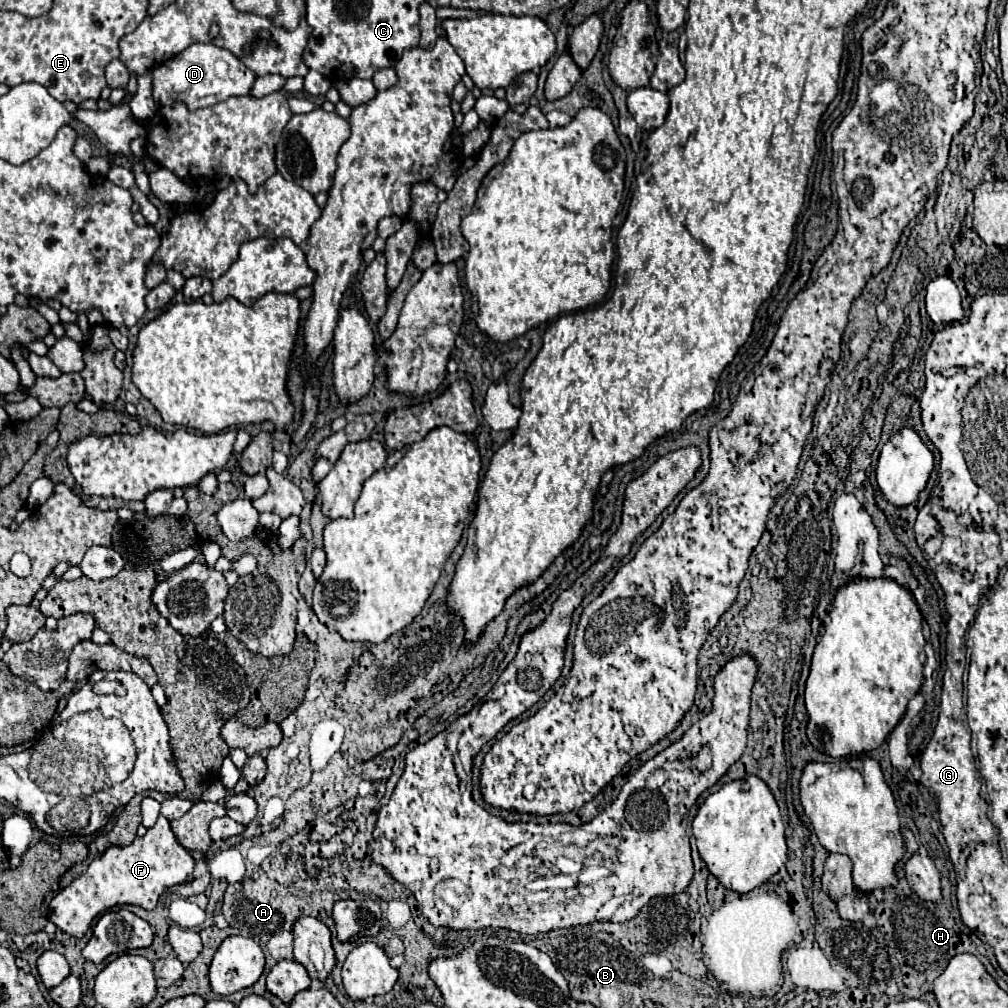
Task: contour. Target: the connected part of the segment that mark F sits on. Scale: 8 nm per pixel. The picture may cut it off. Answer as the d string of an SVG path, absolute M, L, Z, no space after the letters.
M160 816L158 822L128 846L108 846L100 858L94 858L88 870L66 886L50 904L50 920L66 934L82 938L90 922L116 904L136 904L154 910L158 896L176 884L184 884L194 872L194 858L170 830L170 822Z

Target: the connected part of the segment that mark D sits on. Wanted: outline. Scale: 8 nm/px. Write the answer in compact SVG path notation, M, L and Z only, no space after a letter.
M192 44L174 58L154 66L150 70L150 76L152 76L152 98L158 108L170 106L174 102L184 102L188 110L212 106L230 96L246 96L256 78L256 74L248 70L240 62L240 58L236 58L226 48L218 48L214 44Z

